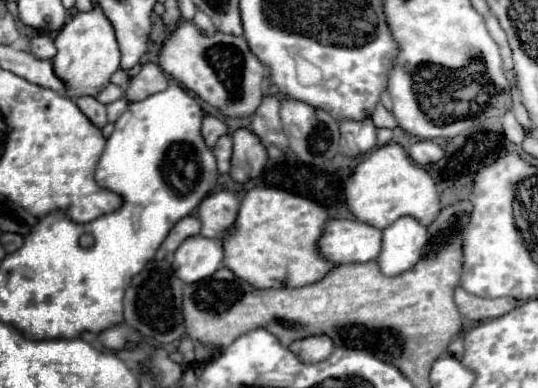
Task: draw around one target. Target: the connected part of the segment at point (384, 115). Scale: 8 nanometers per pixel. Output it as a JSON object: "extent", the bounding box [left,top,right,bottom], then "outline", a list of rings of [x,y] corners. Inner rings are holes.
{"extent":[371,106,397,128],"outline":[[[377,106],[377,110],[371,114],[371,118],[373,118],[373,124],[377,126],[377,128],[397,128],[397,122],[395,122],[395,118],[393,118],[393,114],[389,112],[389,110],[385,110],[385,106]]]}

